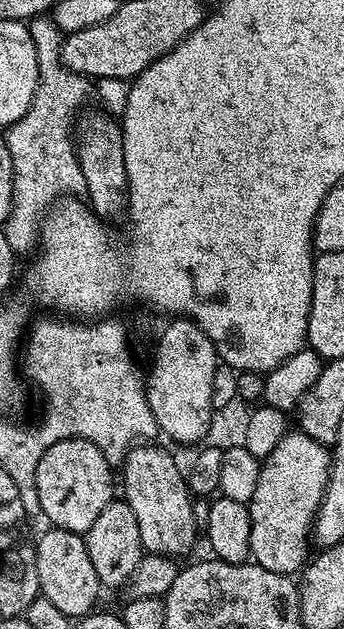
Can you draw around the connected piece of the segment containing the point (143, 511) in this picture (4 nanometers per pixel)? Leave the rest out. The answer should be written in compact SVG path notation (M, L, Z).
M136 445L128 451L121 464L121 495L137 516L144 552L153 555L180 557L195 543L195 518L191 503L193 496L188 480L179 472L175 459L163 447Z

